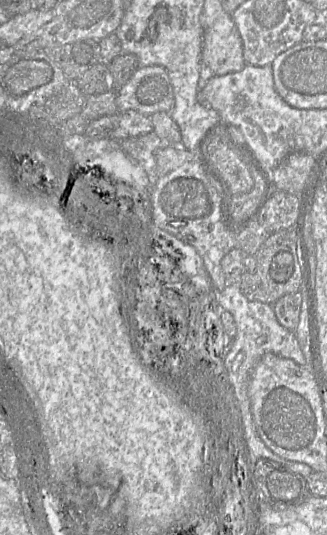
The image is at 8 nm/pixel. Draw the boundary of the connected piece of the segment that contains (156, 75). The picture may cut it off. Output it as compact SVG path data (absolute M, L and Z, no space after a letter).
M158 65L139 67L128 82L116 91L118 112L135 110L146 116L157 112L170 113L175 102L173 86L165 68Z

